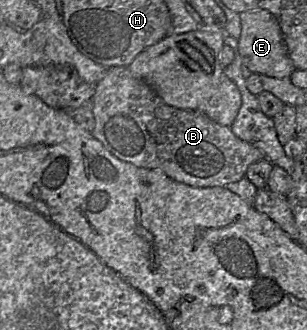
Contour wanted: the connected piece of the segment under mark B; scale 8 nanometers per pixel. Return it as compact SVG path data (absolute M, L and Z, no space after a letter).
M114 67L108 69L105 77L95 85L95 93L91 101L93 103L93 115L95 119L95 127L91 134L95 139L100 141L111 154L118 159L131 163L137 167L162 171L174 180L192 187L224 187L225 185L246 177L245 175L249 166L265 158L264 153L261 150L236 137L230 127L219 125L202 112L178 109L166 104L145 81L134 77L127 67Z

